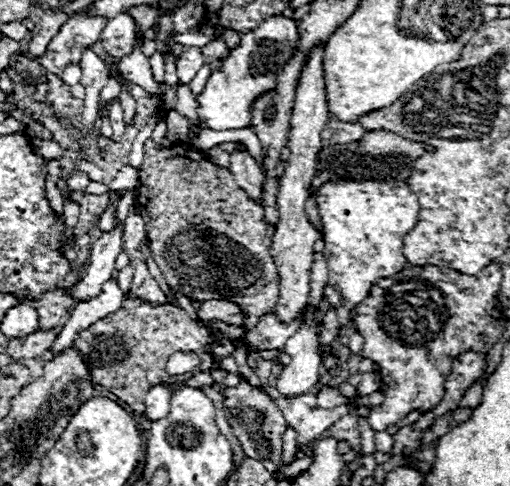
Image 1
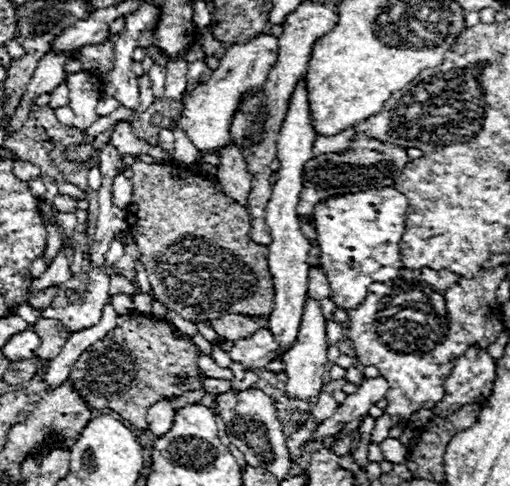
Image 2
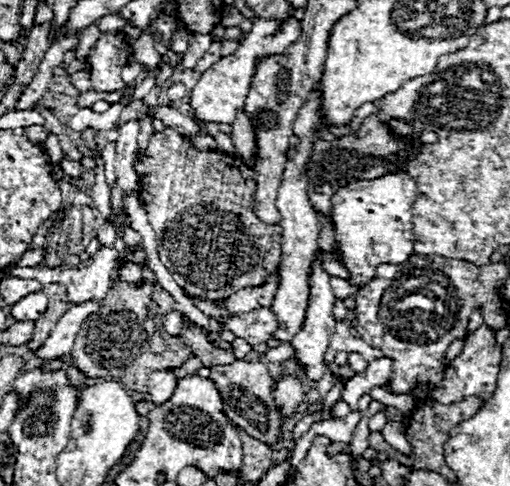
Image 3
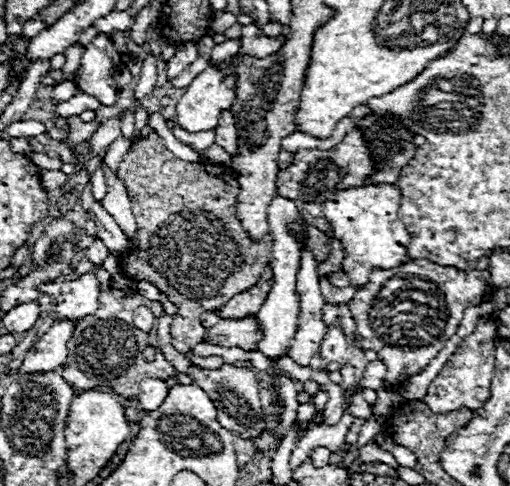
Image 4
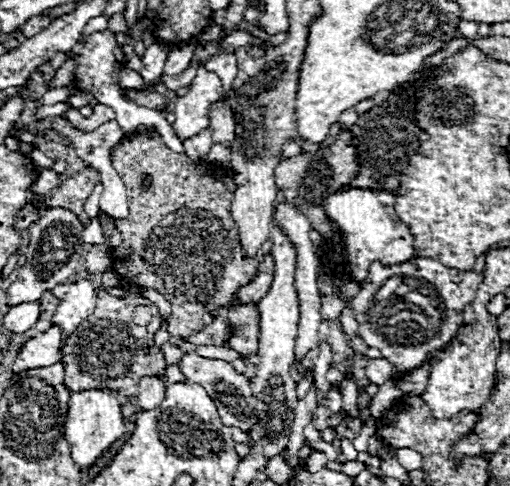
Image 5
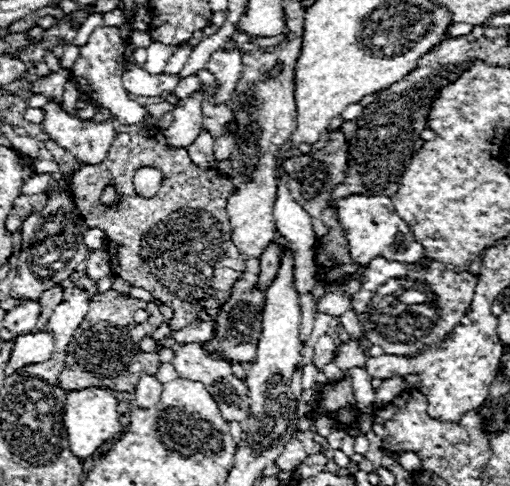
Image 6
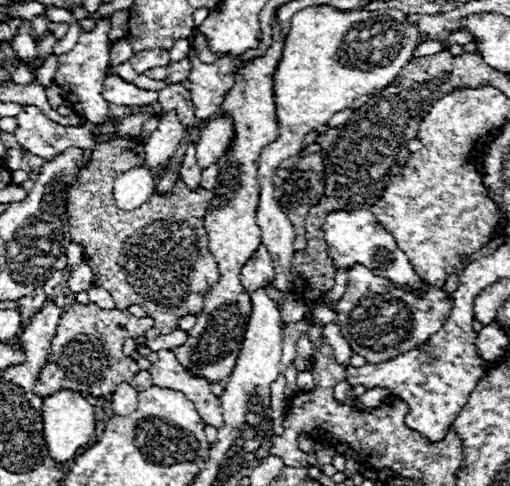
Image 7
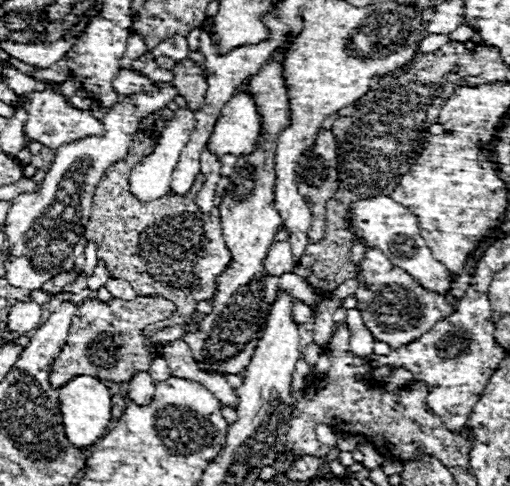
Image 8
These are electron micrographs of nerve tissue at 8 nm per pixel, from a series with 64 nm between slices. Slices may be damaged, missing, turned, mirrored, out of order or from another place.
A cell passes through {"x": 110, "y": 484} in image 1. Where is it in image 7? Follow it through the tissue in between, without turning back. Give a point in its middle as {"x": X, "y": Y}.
{"x": 69, "y": 424}

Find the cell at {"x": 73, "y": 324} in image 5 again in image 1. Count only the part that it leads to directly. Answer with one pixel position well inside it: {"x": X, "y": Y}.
{"x": 103, "y": 253}

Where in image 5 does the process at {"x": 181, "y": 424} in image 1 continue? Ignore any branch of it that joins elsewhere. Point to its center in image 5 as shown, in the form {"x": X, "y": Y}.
{"x": 185, "y": 435}

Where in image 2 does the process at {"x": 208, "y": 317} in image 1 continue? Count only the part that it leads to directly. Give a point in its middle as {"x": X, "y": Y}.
{"x": 234, "y": 327}

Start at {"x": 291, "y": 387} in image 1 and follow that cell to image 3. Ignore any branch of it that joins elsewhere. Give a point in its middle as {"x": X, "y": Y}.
{"x": 311, "y": 345}

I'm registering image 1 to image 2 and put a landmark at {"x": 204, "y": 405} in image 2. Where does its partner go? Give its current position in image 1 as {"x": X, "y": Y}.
{"x": 200, "y": 388}

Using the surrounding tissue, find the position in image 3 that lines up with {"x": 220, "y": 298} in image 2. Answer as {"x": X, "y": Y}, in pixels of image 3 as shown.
{"x": 230, "y": 273}

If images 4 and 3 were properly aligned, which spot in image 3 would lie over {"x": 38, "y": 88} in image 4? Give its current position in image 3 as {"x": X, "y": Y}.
{"x": 49, "y": 77}

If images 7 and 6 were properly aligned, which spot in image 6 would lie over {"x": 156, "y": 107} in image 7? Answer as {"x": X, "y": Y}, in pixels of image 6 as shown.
{"x": 173, "y": 97}

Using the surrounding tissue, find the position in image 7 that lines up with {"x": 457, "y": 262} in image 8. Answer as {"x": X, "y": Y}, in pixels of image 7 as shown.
{"x": 438, "y": 275}

